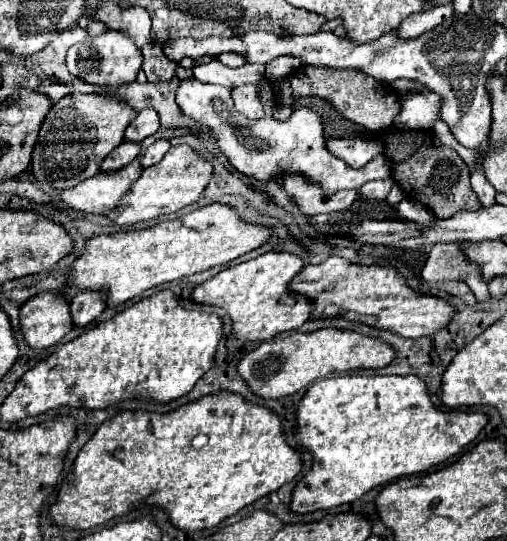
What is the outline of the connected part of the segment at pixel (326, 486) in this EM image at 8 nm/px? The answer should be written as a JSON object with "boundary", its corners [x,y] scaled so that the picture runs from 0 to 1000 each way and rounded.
{"boundary":[[[694,693],[631,701],[611,712],[604,730],[584,749],[580,808],[615,837],[615,867],[584,893],[576,908],[576,948],[604,952],[631,941],[655,941],[675,930],[694,930],[746,896],[761,896],[789,882],[828,878],[895,845],[911,826],[939,811],[963,782],[955,763],[872,763],[848,741],[836,704],[821,693]]]}

